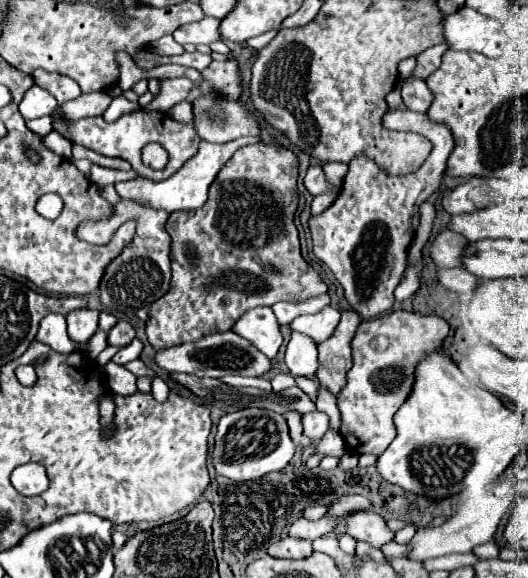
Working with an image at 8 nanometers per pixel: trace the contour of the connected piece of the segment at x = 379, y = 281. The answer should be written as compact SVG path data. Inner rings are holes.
M409 109L387 111L383 127L425 135L433 145L429 159L425 159L417 171L399 177L381 171L367 157L353 159L335 203L321 215L309 219L313 253L333 271L335 279L345 289L349 305L365 319L367 315L375 317L393 307L393 291L407 267L407 245L419 223L419 205L439 189L445 161L453 149L451 131L445 125L431 123L423 113Z

